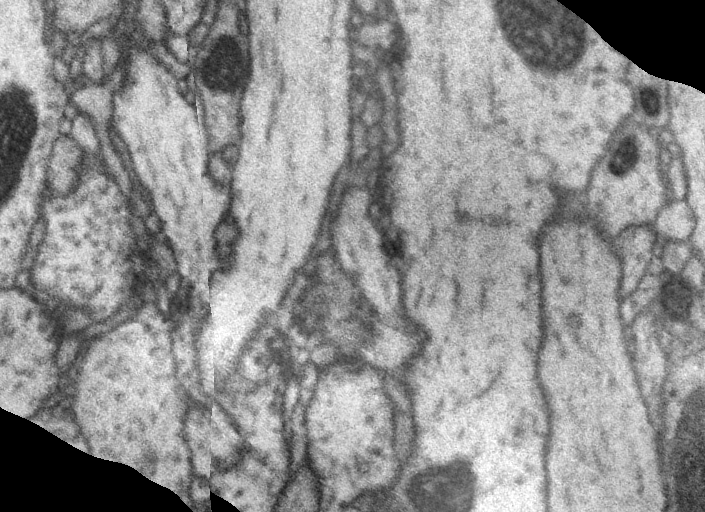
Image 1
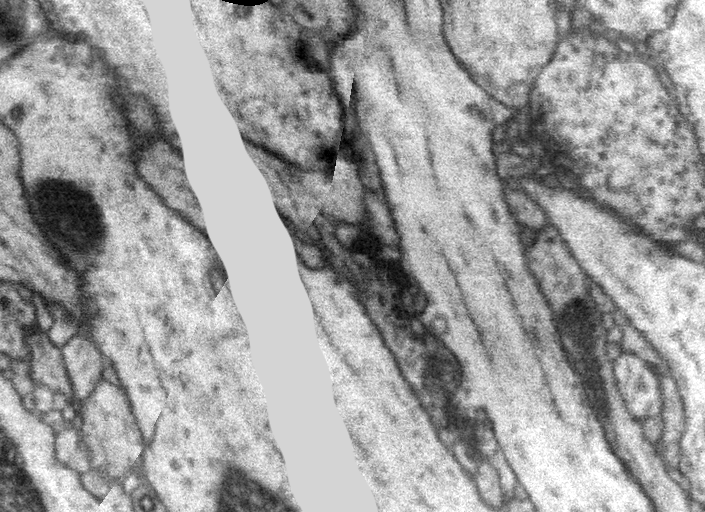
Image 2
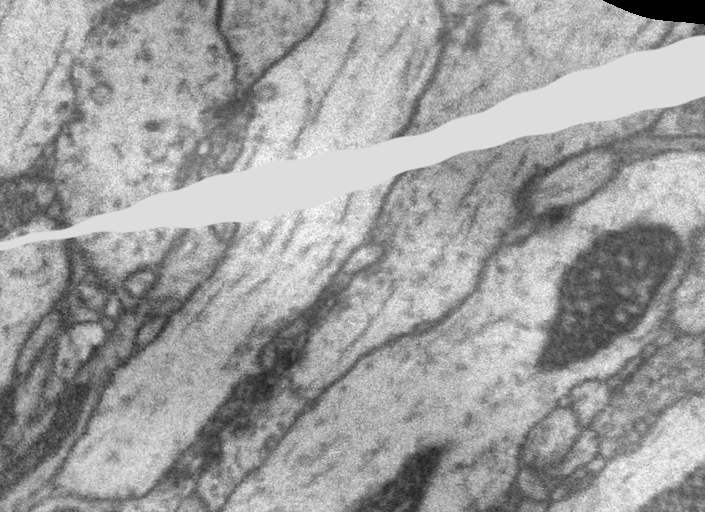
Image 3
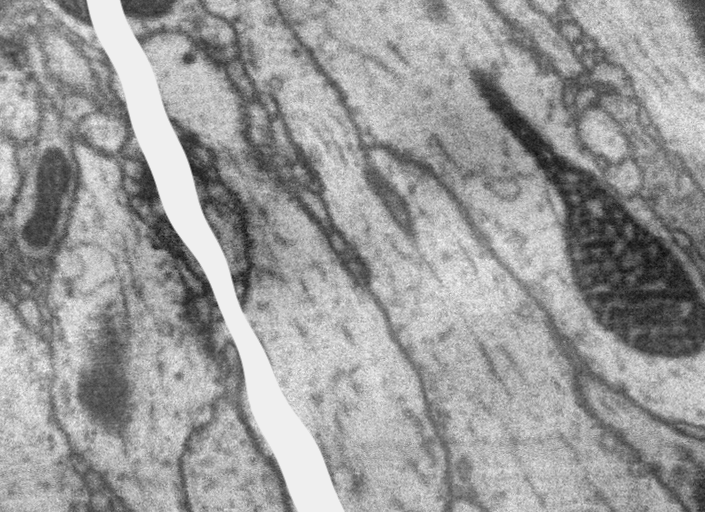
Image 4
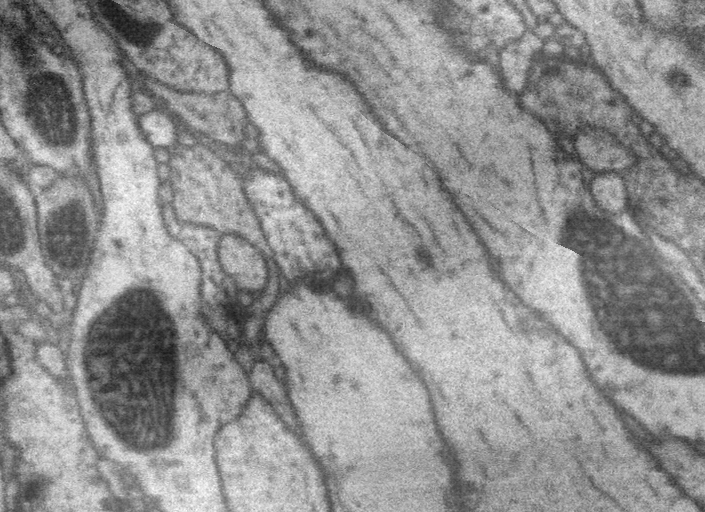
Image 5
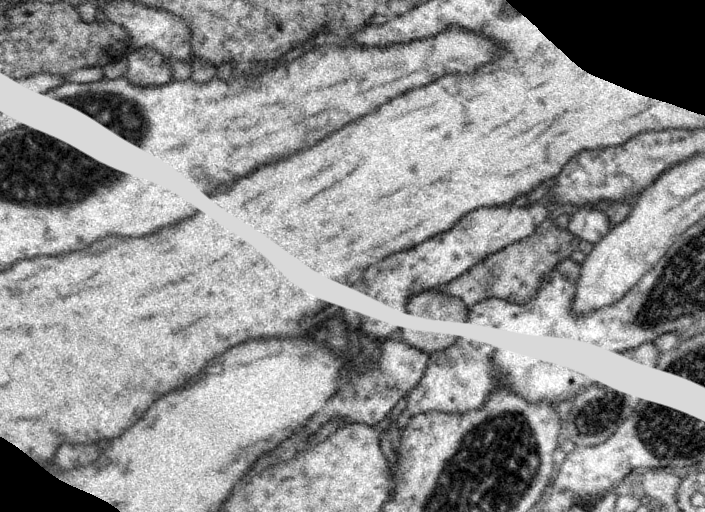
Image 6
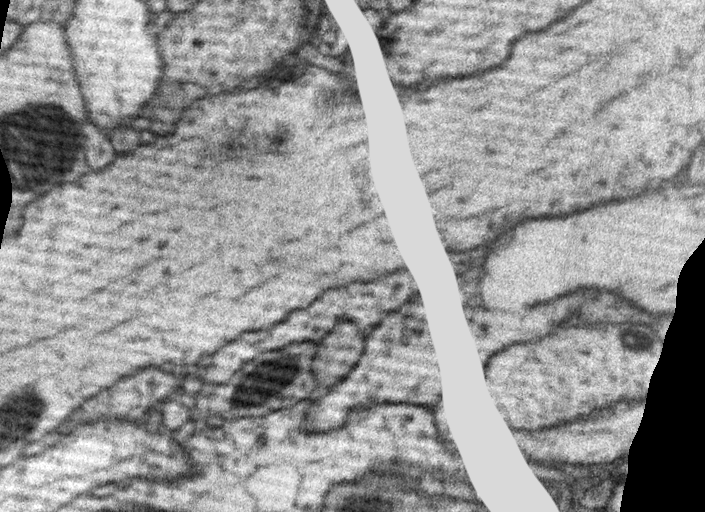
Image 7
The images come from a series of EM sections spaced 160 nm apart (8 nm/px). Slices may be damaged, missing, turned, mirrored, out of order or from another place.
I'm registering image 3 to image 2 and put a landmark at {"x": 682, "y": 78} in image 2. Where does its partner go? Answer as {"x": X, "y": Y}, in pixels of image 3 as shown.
{"x": 81, "y": 18}

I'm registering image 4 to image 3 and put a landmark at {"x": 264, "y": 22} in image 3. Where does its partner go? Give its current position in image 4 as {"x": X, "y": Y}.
{"x": 218, "y": 469}

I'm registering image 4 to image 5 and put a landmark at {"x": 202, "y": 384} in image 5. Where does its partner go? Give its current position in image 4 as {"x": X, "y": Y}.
{"x": 180, "y": 382}

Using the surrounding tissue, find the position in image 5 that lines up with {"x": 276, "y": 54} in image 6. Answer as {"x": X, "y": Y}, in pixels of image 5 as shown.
{"x": 508, "y": 131}

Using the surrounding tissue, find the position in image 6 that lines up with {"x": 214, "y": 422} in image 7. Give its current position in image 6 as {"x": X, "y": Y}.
{"x": 555, "y": 261}

